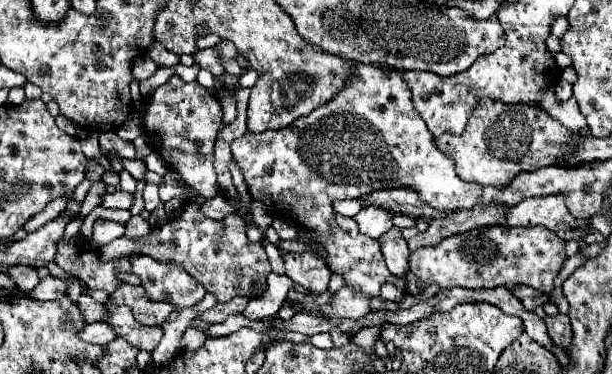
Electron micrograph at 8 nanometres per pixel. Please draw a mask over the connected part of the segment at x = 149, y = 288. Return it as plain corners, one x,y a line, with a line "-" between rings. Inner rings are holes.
133,256
131,272
141,280
145,294
153,302
169,302
177,308
189,308
205,296
205,288
183,268
155,262
149,256

